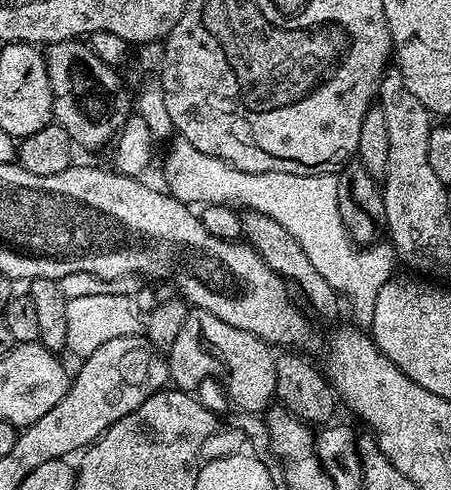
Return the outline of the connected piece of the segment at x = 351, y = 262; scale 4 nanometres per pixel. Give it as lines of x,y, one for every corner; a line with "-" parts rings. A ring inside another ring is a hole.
176,138
167,145
168,153
164,156
164,184
168,195
175,196
189,206
203,206
206,204
231,204
241,206
245,209
261,212
278,222
285,230
290,230
306,250
306,258
314,265
314,270
330,282
330,286
341,297
348,299
352,307
352,316
357,325
371,325
374,318
375,298
383,284
394,276
392,267
397,267
398,261
393,253
392,245
388,242
377,242
371,246
358,246
356,241
348,235
344,228
342,216
338,214
338,182
336,176
303,176
302,174
282,174
281,172
247,172
230,166
225,160
219,160
216,156
202,154
190,142

